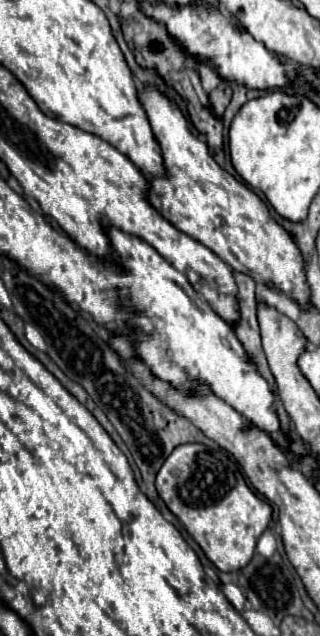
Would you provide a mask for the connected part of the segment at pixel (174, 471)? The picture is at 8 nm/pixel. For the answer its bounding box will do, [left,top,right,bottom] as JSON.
[156,443,272,571]

